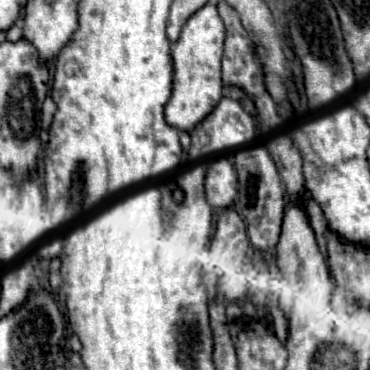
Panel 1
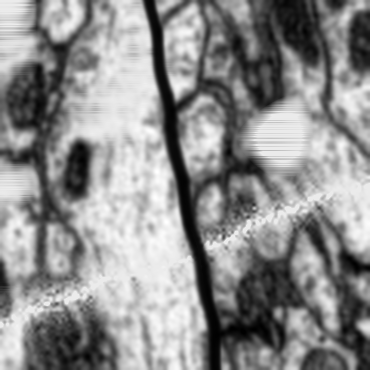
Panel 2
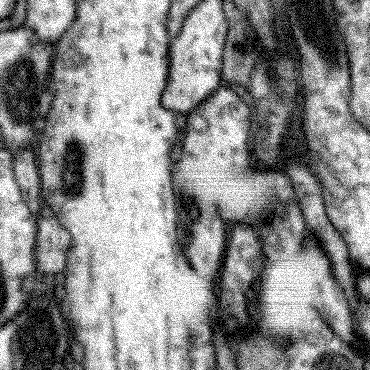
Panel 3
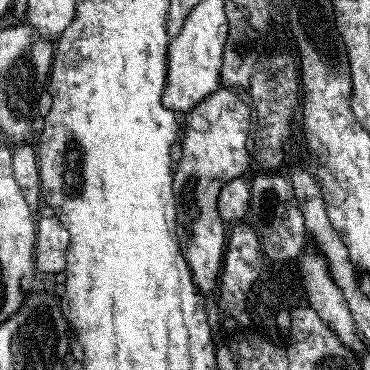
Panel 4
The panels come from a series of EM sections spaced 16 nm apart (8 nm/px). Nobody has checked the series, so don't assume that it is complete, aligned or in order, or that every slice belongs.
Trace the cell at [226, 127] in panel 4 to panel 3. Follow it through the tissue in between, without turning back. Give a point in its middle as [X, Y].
[210, 158]

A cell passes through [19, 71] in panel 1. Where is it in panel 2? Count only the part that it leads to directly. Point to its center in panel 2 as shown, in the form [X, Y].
[22, 71]

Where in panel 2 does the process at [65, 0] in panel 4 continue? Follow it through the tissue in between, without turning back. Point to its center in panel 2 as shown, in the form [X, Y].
[64, 6]

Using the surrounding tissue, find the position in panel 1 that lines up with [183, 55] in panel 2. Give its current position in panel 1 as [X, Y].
[204, 59]

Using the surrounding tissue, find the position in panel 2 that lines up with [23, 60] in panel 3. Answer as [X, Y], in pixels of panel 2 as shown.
[33, 61]

